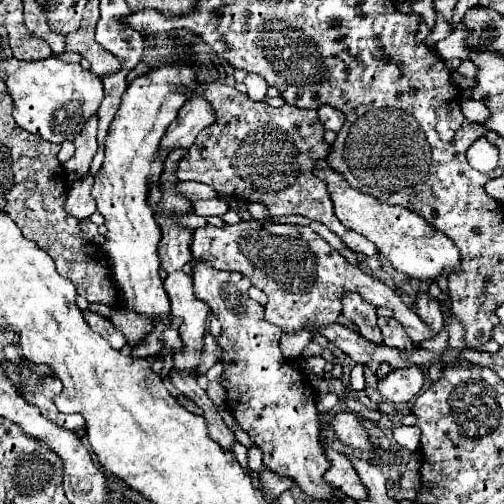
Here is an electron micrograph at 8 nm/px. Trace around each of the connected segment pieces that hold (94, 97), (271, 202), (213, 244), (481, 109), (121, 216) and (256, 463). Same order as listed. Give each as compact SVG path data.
M55 56L39 62L21 62L17 58L9 58L1 66L7 72L5 84L15 102L15 122L23 130L55 144L73 140L77 134L81 134L81 128L91 116L97 114L105 96L103 84L95 74L85 70L81 64L67 64Z
M219 82L201 84L201 96L205 96L213 108L215 122L197 134L189 154L179 162L179 180L203 182L217 194L233 196L243 202L261 202L269 208L271 216L307 216L339 234L351 250L377 256L373 242L341 226L325 182L313 174L313 166L317 166L321 158L327 158L331 150L331 144L323 140L325 128L317 118L317 110L289 104L273 108L267 102L253 102L247 94Z
M257 220L251 222L239 222L235 226L223 226L223 228L215 228L215 226L207 226L205 230L197 230L193 234L193 242L191 242L191 252L197 260L207 260L211 262L215 268L219 270L237 270L241 274L245 274L253 286L261 288L269 302L265 306L265 320L279 326L283 332L299 332L299 330L315 330L317 326L329 326L337 320L337 316L341 314L341 294L345 290L353 290L359 292L367 302L371 302L373 306L387 306L395 312L395 318L403 324L403 328L407 330L409 338L413 342L421 342L427 340L431 336L435 336L423 322L421 318L407 308L401 302L401 296L397 292L393 292L387 284L383 284L381 280L369 276L367 272L363 272L359 266L349 264L337 250L333 250L317 232L313 232L309 226L299 226L299 224L261 224Z
M463 100L463 114L473 122L483 122L489 116L489 110L479 100Z
M183 62L165 64L153 68L149 74L133 80L127 86L119 112L115 114L107 134L103 166L95 176L91 190L93 198L97 200L97 210L105 216L107 242L103 244L103 252L111 264L113 280L121 300L127 310L145 316L153 324L153 330L141 340L141 344L133 348L129 346L131 356L157 356L163 348L161 334L171 324L171 302L165 294L163 280L159 278L157 244L161 240L161 228L155 222L153 210L149 210L147 190L163 170L165 154L159 152L159 142L167 126L177 116L179 108L185 104L185 90L193 88L195 72L197 70L193 66Z
M251 446L249 448L249 470L253 470L253 472L261 472L261 458L263 458L263 454L261 454L261 450L257 448L257 446Z

